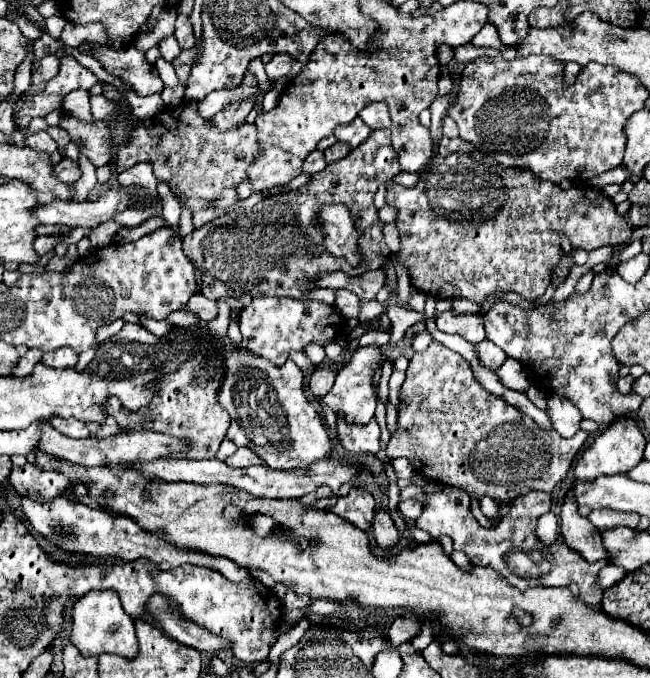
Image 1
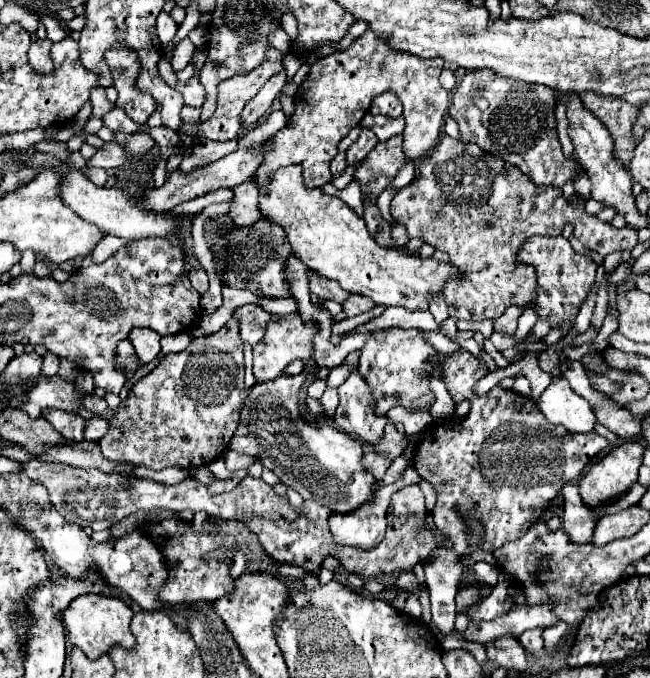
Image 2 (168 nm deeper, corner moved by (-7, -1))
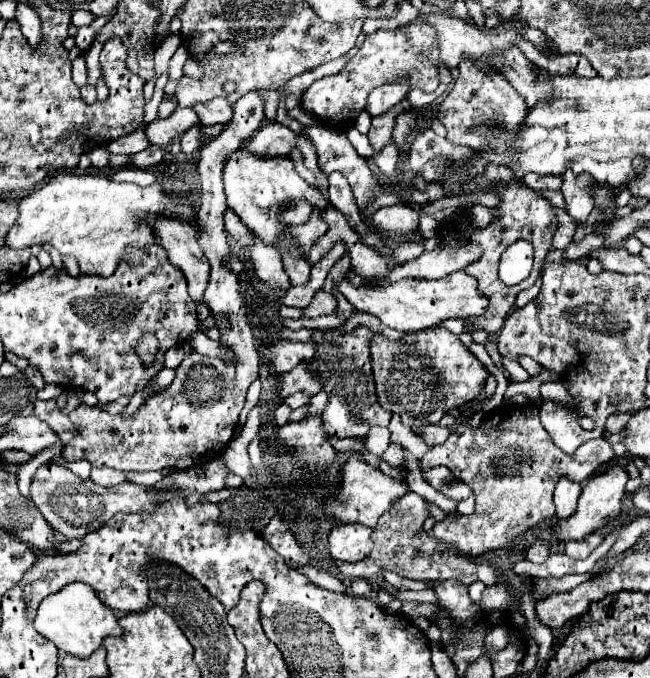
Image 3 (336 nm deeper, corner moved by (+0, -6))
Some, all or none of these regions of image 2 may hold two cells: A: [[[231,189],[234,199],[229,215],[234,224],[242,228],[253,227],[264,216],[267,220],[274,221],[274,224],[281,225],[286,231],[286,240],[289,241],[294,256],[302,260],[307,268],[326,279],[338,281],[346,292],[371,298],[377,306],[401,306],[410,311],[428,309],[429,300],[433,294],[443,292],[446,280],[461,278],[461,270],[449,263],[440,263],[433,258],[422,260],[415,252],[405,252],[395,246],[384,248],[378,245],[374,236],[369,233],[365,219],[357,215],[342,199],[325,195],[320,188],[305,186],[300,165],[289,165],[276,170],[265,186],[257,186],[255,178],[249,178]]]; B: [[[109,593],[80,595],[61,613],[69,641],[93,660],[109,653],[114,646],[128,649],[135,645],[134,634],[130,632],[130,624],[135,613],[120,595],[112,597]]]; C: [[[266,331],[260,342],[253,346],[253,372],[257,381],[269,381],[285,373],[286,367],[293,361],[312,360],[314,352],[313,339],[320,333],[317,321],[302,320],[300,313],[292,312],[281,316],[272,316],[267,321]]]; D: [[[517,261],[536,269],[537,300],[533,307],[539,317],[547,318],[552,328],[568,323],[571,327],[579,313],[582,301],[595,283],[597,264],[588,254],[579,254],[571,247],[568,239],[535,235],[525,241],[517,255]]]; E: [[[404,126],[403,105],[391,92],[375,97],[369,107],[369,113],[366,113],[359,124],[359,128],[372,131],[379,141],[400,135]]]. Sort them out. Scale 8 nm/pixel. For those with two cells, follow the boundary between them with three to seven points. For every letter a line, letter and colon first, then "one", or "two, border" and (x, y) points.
A: two, border (259, 186), (257, 207), (263, 215)
B: one
C: one
D: one
E: two, border (369, 113), (371, 112), (374, 115), (384, 114), (391, 118), (402, 116)

